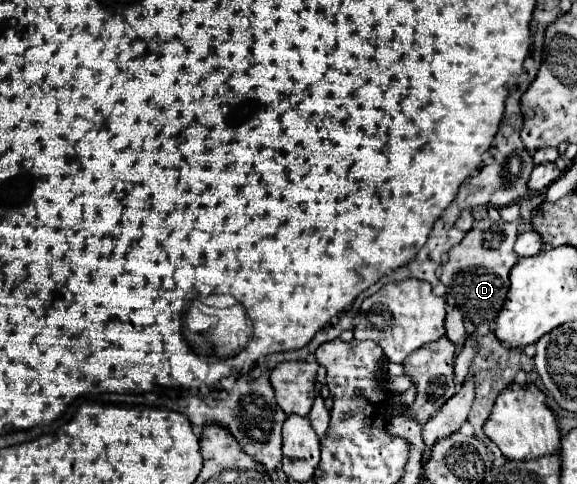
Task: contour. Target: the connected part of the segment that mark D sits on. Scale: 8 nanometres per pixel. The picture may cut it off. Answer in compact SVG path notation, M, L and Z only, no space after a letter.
M477 221L463 241L449 251L449 261L441 267L441 283L447 287L447 305L459 309L463 317L469 319L475 327L481 323L493 325L499 311L503 309L509 291L509 271L519 261L517 253L513 251L517 227L517 223L505 221Z

